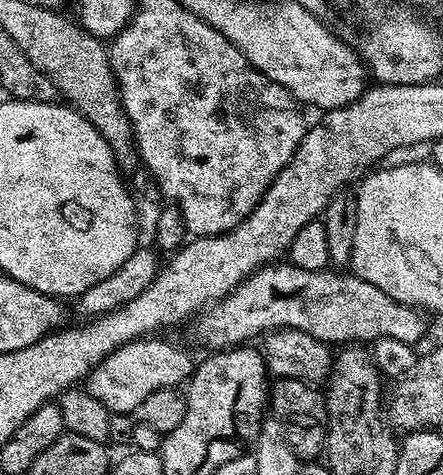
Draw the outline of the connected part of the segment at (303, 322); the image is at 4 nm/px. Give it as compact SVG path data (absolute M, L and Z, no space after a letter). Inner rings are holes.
M275 263L273 265L264 265L250 277L245 277L232 292L228 295L224 295L220 300L207 305L205 309L201 310L201 312L193 318L192 323L194 323L195 335L198 336L204 344L211 345L209 348L214 351L221 351L223 349L241 346L243 343L253 342L250 341L253 337L255 337L255 339L261 338L263 335L269 333L271 329L295 329L296 331L304 331L308 335L312 335L312 339L320 339L327 343L335 343L334 341L342 341L338 343L366 343L362 341L373 343L382 337L391 337L392 339L400 339L400 343L408 343L409 345L417 346L419 344L418 340L426 333L426 317L420 310L413 309L410 305L413 304L407 303L405 300L397 297L384 295L384 291L380 291L380 287L376 287L364 279L355 277L353 272L350 271L331 271L329 268L317 269L316 271L304 271L304 267L296 267L289 263Z

